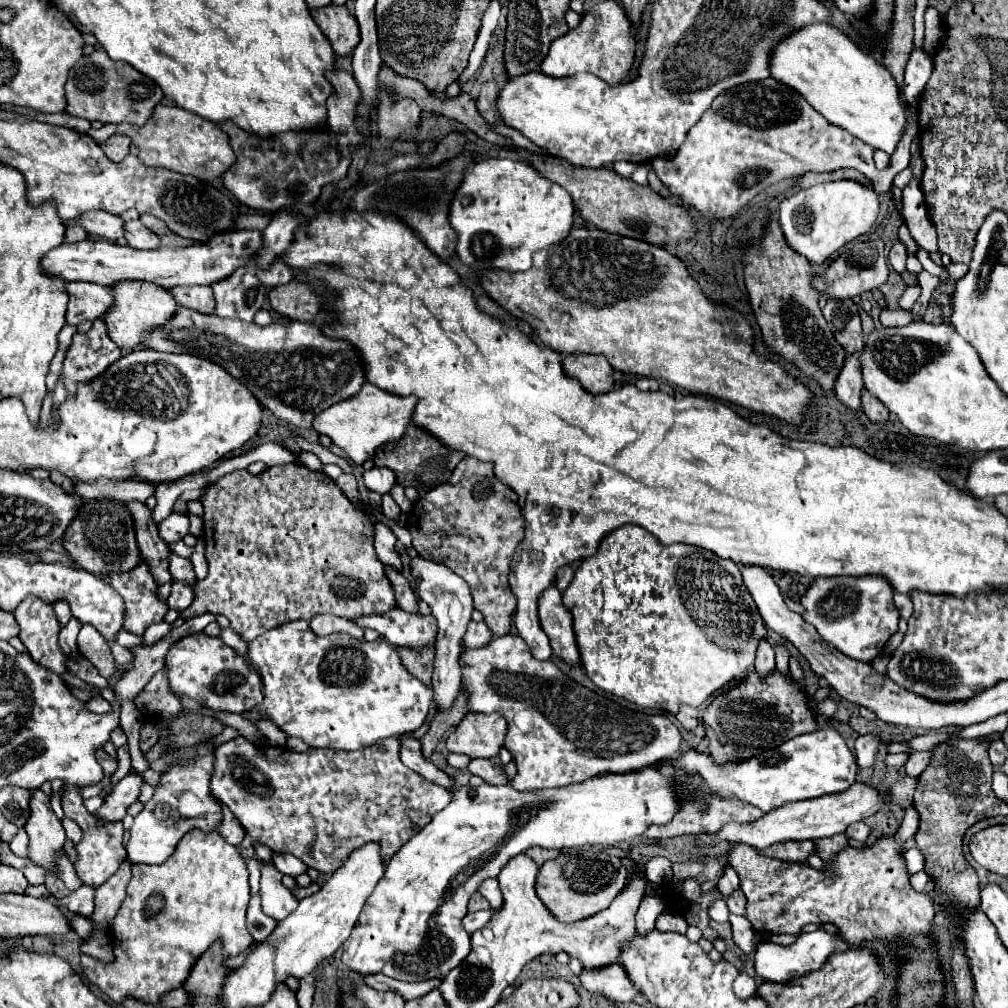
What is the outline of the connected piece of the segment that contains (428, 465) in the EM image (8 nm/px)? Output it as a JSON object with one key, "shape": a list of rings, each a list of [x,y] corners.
{"shape":[[[409,424],[405,436],[397,442],[389,442],[383,444],[381,448],[377,448],[375,452],[375,466],[387,466],[397,474],[397,480],[403,486],[413,486],[417,490],[431,490],[439,484],[443,484],[445,480],[449,480],[451,472],[455,470],[455,466],[465,458],[463,452],[451,450],[449,446],[441,444],[433,434],[429,434],[425,428],[419,428],[415,424]]]}

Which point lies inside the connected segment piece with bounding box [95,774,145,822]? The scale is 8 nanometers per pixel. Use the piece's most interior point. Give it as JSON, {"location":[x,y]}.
{"location":[126,792]}

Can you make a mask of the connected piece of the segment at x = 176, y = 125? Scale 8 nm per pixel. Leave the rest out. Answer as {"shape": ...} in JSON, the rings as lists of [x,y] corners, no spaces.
{"shape":[[[157,104],[157,108],[153,110],[153,116],[141,128],[137,128],[135,124],[105,124],[101,130],[91,128],[87,134],[95,142],[101,144],[115,132],[129,136],[131,142],[135,146],[139,146],[139,158],[147,166],[169,168],[169,170],[175,170],[181,174],[191,174],[199,180],[217,178],[235,162],[235,154],[229,146],[229,138],[225,136],[225,132],[219,126],[215,126],[213,122],[209,122],[193,112],[185,112],[177,106]]]}

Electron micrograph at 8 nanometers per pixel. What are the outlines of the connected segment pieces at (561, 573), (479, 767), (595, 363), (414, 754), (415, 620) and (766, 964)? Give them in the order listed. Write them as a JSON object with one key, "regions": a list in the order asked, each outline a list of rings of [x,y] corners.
{"regions":[[[[569,564],[557,570],[557,580],[555,580],[555,586],[557,586],[561,592],[563,592],[563,590],[567,588],[567,584],[571,582],[571,578],[573,578],[573,572],[575,572],[575,570],[573,570],[573,566],[569,566]]],[[[471,760],[469,772],[475,776],[481,776],[489,784],[509,784],[501,766],[495,764],[493,760]]],[[[569,354],[563,358],[563,370],[567,376],[579,380],[579,384],[595,396],[613,390],[613,368],[605,356]]],[[[401,736],[401,752],[399,754],[401,754],[401,762],[407,768],[415,770],[417,774],[425,776],[427,780],[431,780],[431,782],[435,782],[435,784],[439,784],[443,788],[451,788],[453,786],[453,780],[445,772],[437,770],[429,760],[425,760],[421,756],[421,744],[419,744],[419,740],[409,738],[409,736]]],[[[393,608],[381,616],[363,616],[355,620],[361,628],[375,628],[387,644],[395,648],[435,648],[437,622],[433,614],[411,614],[401,608]]],[[[823,928],[809,932],[809,934],[801,934],[797,938],[795,944],[791,946],[779,946],[773,942],[761,942],[757,946],[755,952],[755,970],[759,976],[763,976],[765,980],[771,982],[789,982],[793,978],[799,978],[807,972],[815,972],[819,968],[823,968],[823,964],[829,960],[829,956],[837,950],[837,946],[845,946],[845,940],[841,934],[829,934]]]]}

